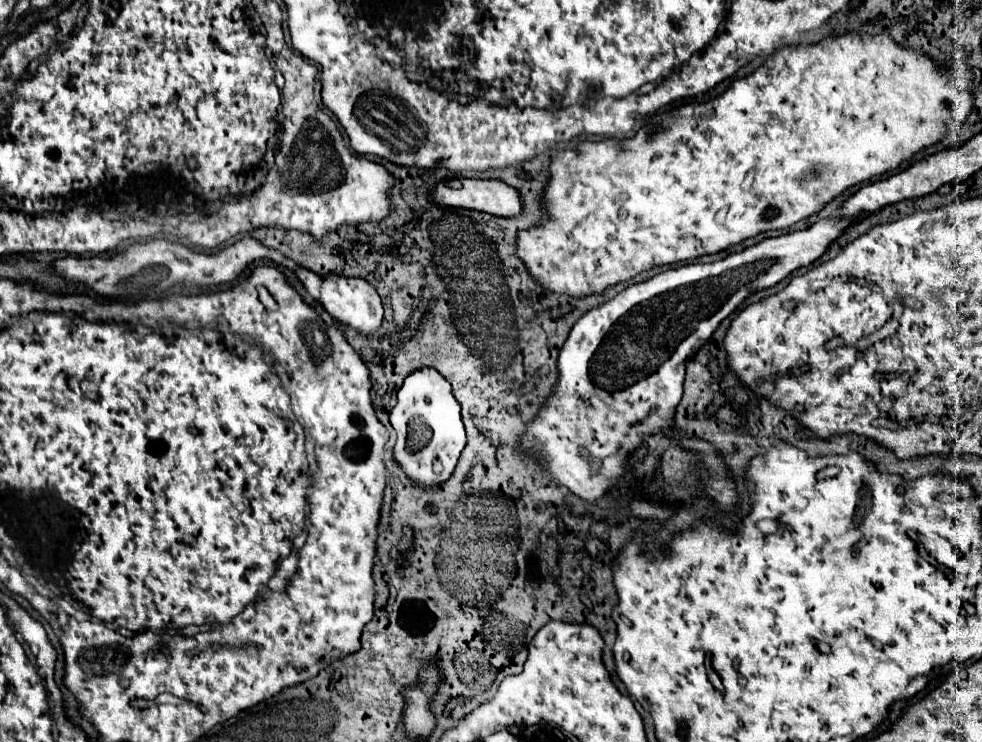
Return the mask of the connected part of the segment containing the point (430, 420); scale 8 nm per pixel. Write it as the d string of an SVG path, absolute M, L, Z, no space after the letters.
M423 367L405 379L397 393L397 405L391 411L391 425L397 433L395 461L411 481L425 485L449 479L465 447L465 427L451 385L437 369Z

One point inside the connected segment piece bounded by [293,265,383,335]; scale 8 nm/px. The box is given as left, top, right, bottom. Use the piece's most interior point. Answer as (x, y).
(351, 300)

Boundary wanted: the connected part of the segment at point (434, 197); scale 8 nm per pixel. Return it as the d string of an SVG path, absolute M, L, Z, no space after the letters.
M459 177L461 187L449 189L437 185L429 191L429 197L439 207L463 207L493 213L499 217L517 215L521 211L519 195L513 187L495 179L465 179Z

